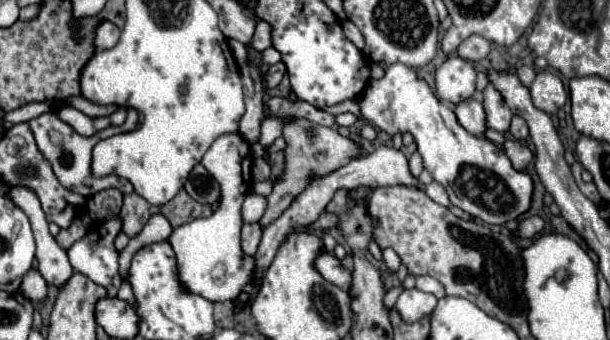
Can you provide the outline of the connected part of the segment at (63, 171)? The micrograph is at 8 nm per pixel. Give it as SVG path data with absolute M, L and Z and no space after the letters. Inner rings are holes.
M128 108L128 118L126 118L126 122L124 122L122 126L110 126L110 128L106 128L106 130L90 136L90 138L80 136L78 132L74 132L68 124L64 124L64 122L58 118L56 112L40 114L38 118L32 118L28 124L30 124L32 132L34 132L34 138L36 138L36 144L38 144L40 152L50 160L50 164L52 164L52 168L54 168L54 174L56 174L58 182L60 182L64 188L68 188L68 190L72 190L72 192L78 192L78 194L82 194L82 196L92 196L92 194L96 194L96 192L100 192L100 190L106 190L106 188L118 188L122 194L130 194L130 192L132 192L132 184L130 184L128 180L116 176L116 174L110 174L110 176L104 176L104 178L92 176L90 162L92 162L92 148L94 148L100 140L110 138L110 136L114 136L114 134L124 134L124 132L130 132L130 130L136 128L136 124L138 124L138 112L136 112L134 108ZM50 128L56 128L56 130L64 136L62 146L50 144L50 140L48 140L48 130L50 130Z

